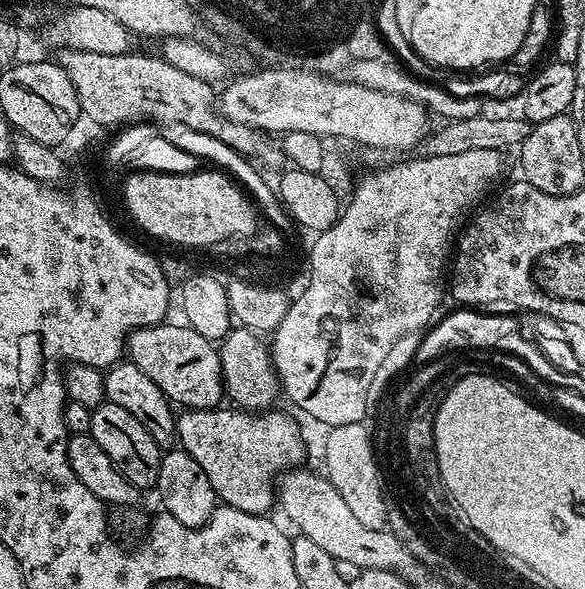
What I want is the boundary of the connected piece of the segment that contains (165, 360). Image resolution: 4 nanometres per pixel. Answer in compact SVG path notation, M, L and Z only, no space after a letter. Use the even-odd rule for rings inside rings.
M162 323L139 329L127 338L127 353L133 364L163 391L170 402L177 401L186 410L216 409L226 396L225 383L221 376L221 355L218 346L188 324L169 325Z

